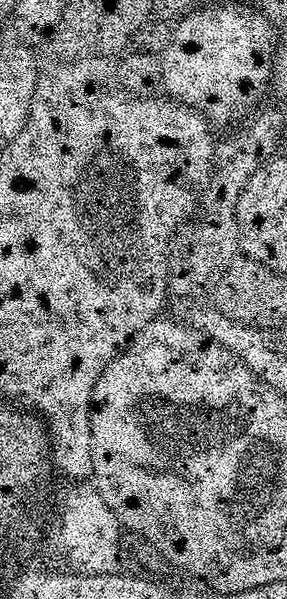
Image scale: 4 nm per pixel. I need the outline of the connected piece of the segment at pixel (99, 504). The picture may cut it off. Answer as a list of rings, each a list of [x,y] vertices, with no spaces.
[[[78,483],[66,495],[60,519],[61,550],[69,568],[80,574],[114,574],[121,570],[118,563],[118,539],[122,526],[95,484]]]

